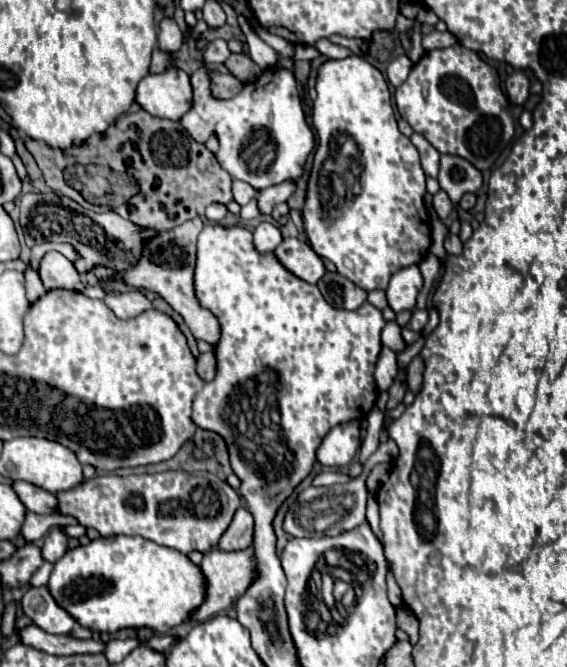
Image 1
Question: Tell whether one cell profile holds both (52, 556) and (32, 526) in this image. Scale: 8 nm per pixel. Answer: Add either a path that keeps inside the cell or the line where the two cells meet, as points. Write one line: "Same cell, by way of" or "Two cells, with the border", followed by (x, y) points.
Two cells, with the border (40, 543), (42, 538), (44, 538), (44, 536), (46, 536), (46, 534), (52, 528), (60, 527)

